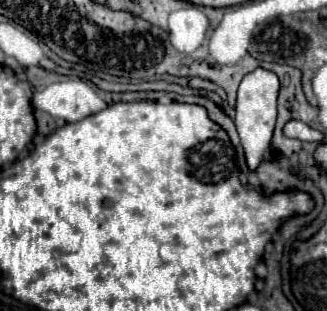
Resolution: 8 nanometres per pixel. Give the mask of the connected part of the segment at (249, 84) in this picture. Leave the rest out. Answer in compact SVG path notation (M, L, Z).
M255 68L253 72L245 74L245 78L239 84L237 102L235 102L235 112L237 112L235 126L241 136L241 144L245 148L247 166L251 170L255 170L263 162L263 158L271 148L271 136L277 118L277 94L279 94L279 78L265 68Z

